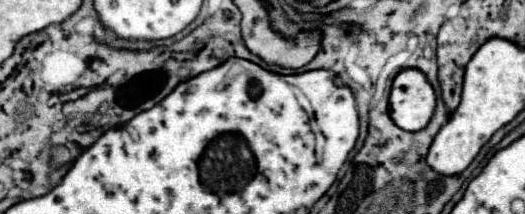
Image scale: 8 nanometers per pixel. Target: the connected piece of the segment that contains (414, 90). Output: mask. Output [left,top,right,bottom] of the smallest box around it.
[389,69,435,131]

